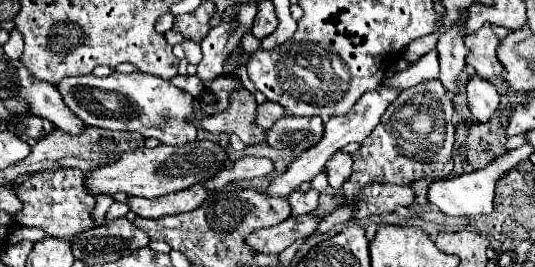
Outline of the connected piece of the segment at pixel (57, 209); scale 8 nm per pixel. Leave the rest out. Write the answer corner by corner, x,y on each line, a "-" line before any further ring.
78,169
36,171
16,189
16,195
24,203
24,209
18,213
18,223
24,227
42,227
48,235
62,239
74,237
94,227
92,211
96,199
84,191
84,173

